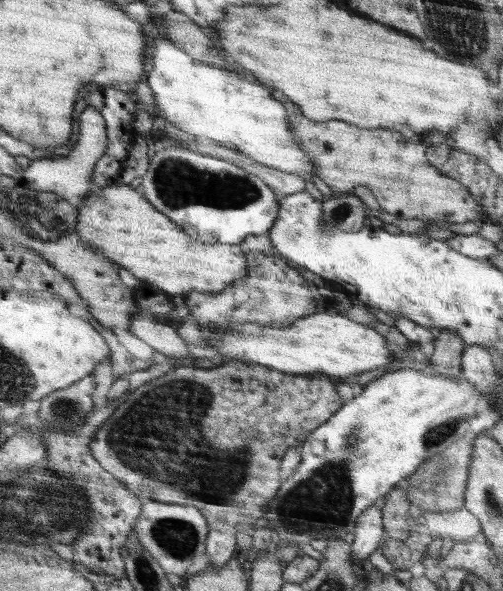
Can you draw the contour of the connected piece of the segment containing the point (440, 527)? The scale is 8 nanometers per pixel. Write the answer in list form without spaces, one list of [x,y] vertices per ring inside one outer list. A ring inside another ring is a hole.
[[[462,505],[458,510],[450,510],[447,513],[424,513],[425,523],[428,532],[431,534],[432,540],[437,537],[444,538],[450,537],[451,540],[457,544],[460,542],[468,542],[480,533],[480,521],[470,511],[465,509]],[[465,529],[469,535],[465,535]]]

